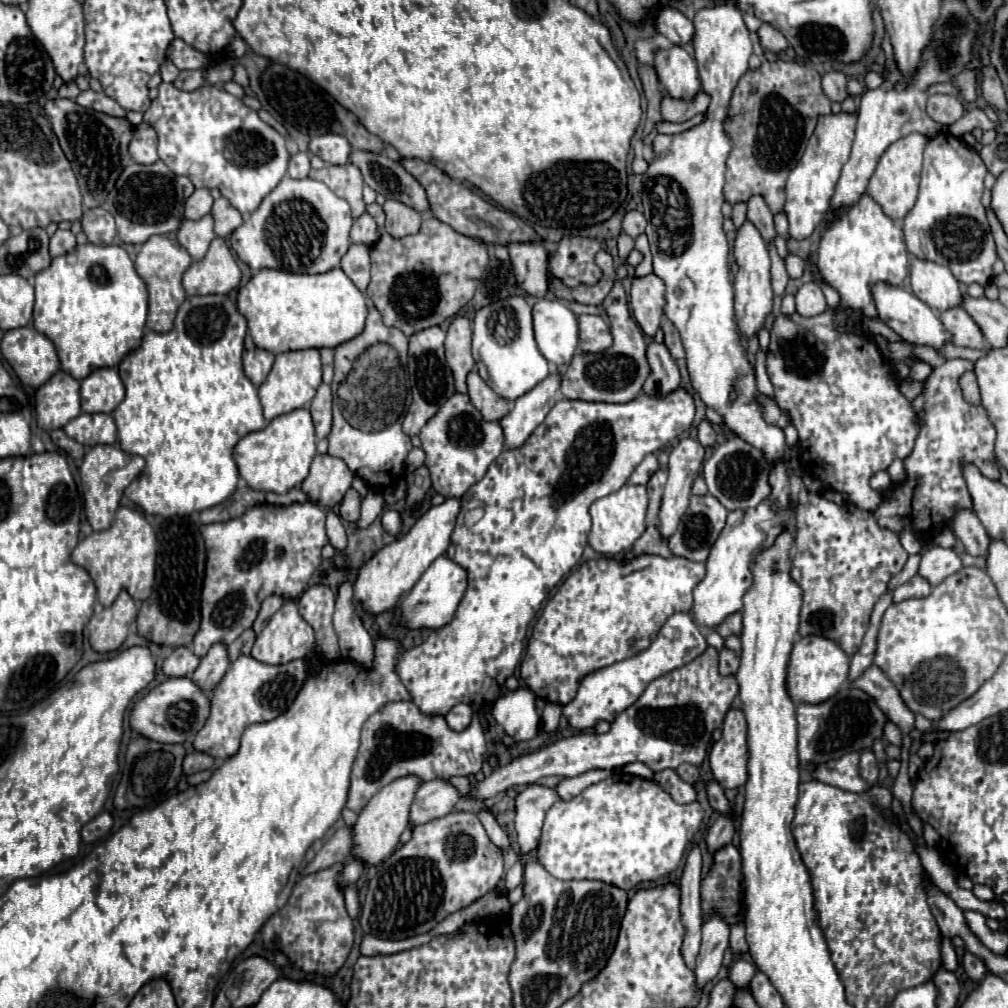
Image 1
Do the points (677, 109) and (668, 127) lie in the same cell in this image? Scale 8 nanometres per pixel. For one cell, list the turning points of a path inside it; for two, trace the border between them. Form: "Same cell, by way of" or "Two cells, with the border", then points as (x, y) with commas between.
Two cells, with the border (662, 119), (668, 122), (687, 122), (688, 120), (695, 118), (697, 115), (704, 114)

